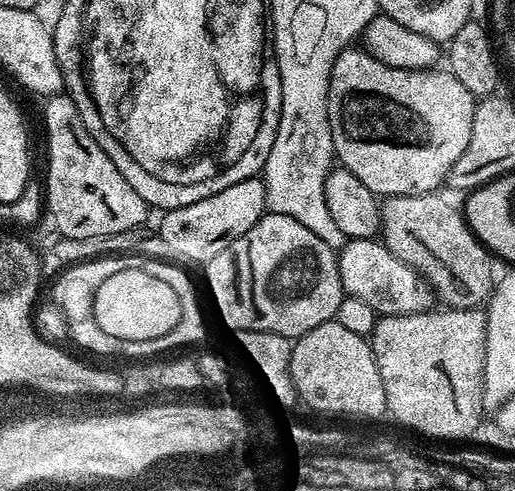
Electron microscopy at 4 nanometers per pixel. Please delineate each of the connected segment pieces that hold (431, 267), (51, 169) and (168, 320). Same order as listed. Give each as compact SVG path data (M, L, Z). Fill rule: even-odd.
M425 194L423 196L390 196L383 201L380 209L380 222L382 225L382 242L402 260L415 268L429 285L434 289L435 295L445 300L443 302L449 309L453 308L479 308L492 295L494 275L492 276L492 263L494 257L468 227L464 213L448 200L443 200L440 194Z
M57 94L47 97L44 104L44 128L48 131L48 188L46 184L46 209L55 215L63 237L70 239L98 238L121 234L147 225L150 206L138 196L138 191L127 182L114 162L104 153L102 146L94 142L90 130L82 122L78 114L78 106L74 106L72 97Z
M118 270L97 287L92 302L96 324L108 336L119 340L162 338L180 320L180 303L166 282L152 278L142 270Z

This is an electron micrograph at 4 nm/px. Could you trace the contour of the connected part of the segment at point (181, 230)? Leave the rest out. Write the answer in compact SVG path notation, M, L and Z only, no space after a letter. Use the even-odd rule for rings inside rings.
M260 176L226 186L218 194L210 194L198 202L181 208L169 208L160 220L160 240L176 256L184 260L215 261L218 254L228 251L232 244L246 234L264 217L268 206L266 186Z

